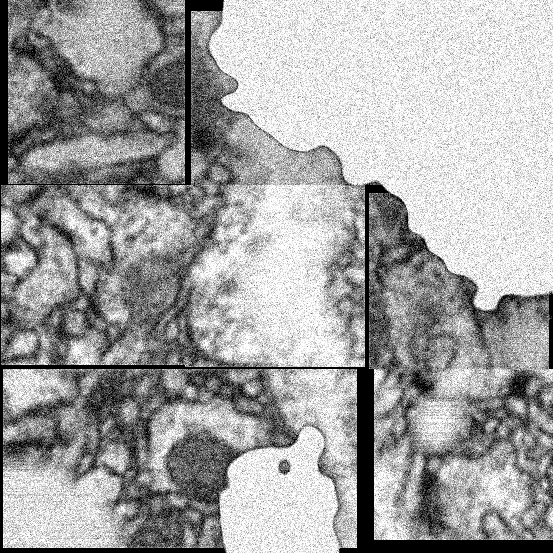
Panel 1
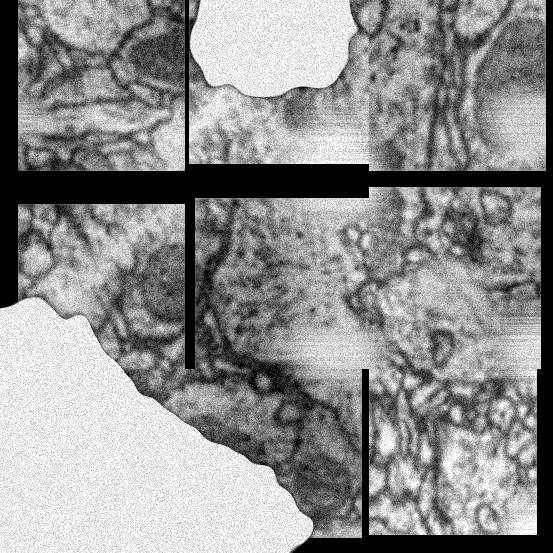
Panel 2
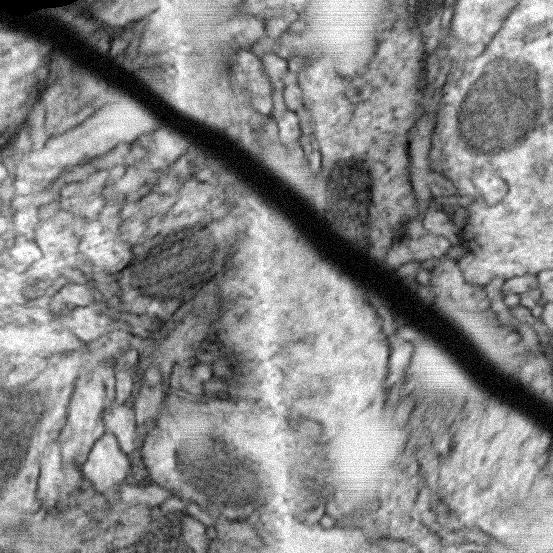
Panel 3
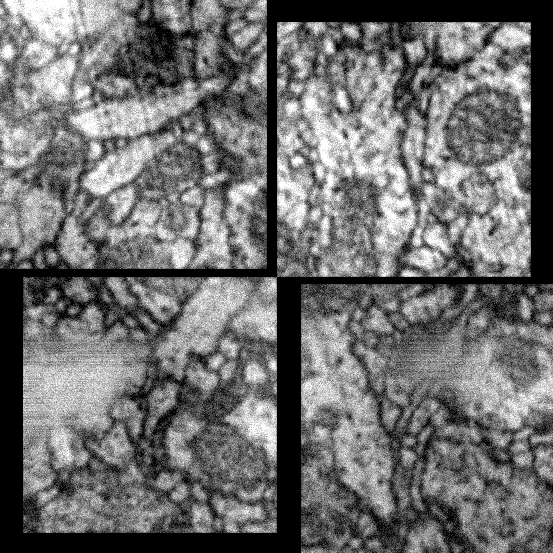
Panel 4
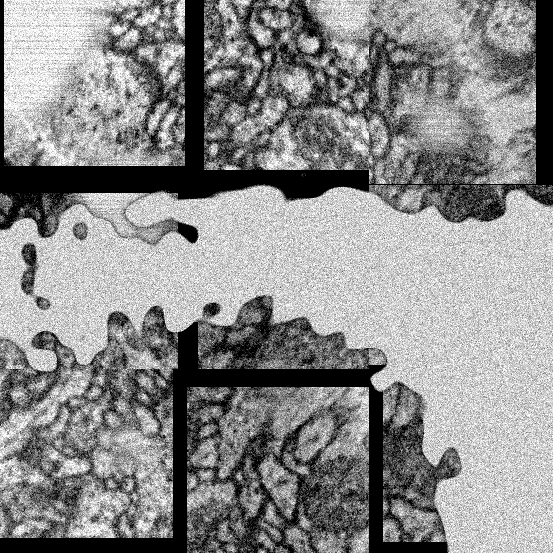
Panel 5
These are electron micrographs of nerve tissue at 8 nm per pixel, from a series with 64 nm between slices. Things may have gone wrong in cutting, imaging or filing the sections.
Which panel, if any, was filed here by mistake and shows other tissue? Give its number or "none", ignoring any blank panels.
none

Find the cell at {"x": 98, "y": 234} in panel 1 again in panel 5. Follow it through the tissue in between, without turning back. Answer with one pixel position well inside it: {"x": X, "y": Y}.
{"x": 283, "y": 487}

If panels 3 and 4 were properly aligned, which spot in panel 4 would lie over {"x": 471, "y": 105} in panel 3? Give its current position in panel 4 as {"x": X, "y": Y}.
{"x": 456, "y": 123}

